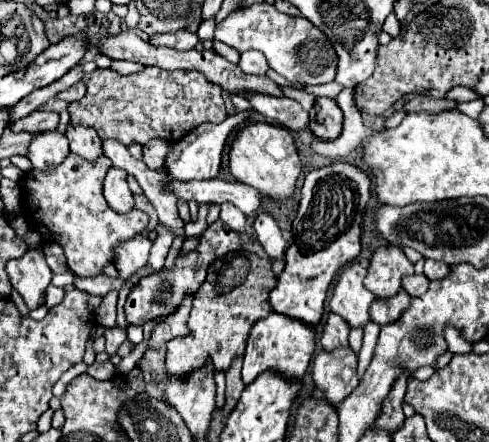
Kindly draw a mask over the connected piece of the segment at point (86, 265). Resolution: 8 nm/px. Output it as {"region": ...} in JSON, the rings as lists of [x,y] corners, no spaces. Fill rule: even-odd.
{"region":[[[69,154],[53,174],[31,170],[23,178],[27,202],[23,212],[45,240],[55,240],[63,246],[69,268],[79,276],[97,276],[107,264],[115,262],[115,248],[133,236],[147,230],[149,216],[141,210],[117,214],[103,196],[103,180],[111,168],[109,158],[101,156],[97,162],[85,162]]]}

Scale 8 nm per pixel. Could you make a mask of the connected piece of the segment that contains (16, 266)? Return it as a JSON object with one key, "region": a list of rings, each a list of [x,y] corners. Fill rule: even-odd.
{"region":[[[27,250],[23,258],[9,260],[5,272],[13,290],[23,296],[29,310],[45,304],[45,290],[51,284],[53,272],[47,266],[45,254],[41,250]]]}

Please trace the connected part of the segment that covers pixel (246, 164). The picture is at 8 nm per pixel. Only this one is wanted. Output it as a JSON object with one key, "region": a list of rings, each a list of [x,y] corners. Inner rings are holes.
{"region":[[[259,122],[245,126],[237,134],[229,152],[229,170],[237,182],[253,186],[263,196],[283,202],[295,192],[295,182],[301,174],[301,160],[289,130],[275,124]]]}

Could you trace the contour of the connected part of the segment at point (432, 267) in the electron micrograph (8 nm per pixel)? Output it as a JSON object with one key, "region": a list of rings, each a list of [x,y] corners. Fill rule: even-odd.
{"region":[[[425,260],[425,272],[429,280],[443,280],[451,274],[451,266],[447,262],[437,262],[437,260]]]}

